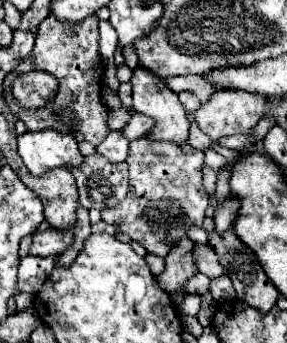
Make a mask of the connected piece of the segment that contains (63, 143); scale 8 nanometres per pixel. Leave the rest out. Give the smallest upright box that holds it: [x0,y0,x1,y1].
[18,128,84,174]

